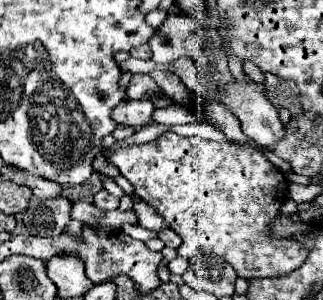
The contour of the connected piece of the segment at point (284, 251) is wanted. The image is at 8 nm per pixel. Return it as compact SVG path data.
M164 133L162 137L158 137L156 141L152 143L144 143L144 145L128 145L116 153L112 153L108 159L110 163L114 163L118 169L120 169L120 175L126 177L132 187L134 187L134 195L138 199L142 199L144 203L148 203L150 207L154 207L154 211L168 223L170 229L174 229L180 237L182 237L182 245L178 249L178 255L180 257L196 257L199 253L203 255L220 255L224 257L230 265L234 265L236 273L244 279L252 279L252 277L276 277L276 275L288 275L292 273L304 259L306 259L306 251L304 247L294 241L294 239L274 239L268 231L268 223L276 219L276 215L280 213L280 205L286 201L286 177L284 173L274 167L268 157L264 155L262 149L268 149L268 147L260 147L260 145L246 145L246 143L232 143L232 141L226 141L226 143L216 143L216 141L206 141L206 139L200 139L200 137L178 137L176 133Z

